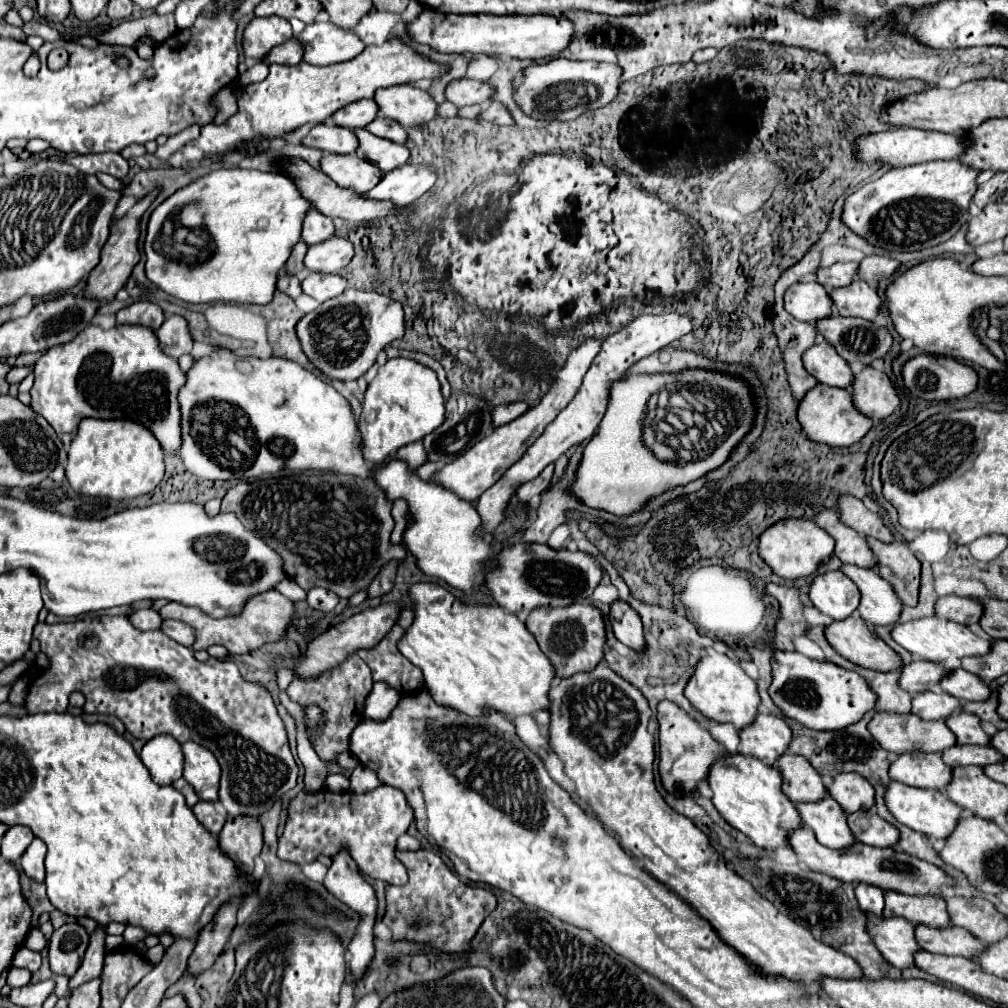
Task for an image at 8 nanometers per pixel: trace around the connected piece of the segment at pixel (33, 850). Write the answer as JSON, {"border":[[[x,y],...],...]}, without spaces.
{"border":[[[34,838],[32,844],[26,848],[24,856],[20,858],[22,870],[32,878],[42,882],[44,880],[44,856],[46,856],[46,846],[42,844],[40,838]]]}

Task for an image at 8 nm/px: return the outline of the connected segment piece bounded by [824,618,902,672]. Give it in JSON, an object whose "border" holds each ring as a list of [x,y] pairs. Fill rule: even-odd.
{"border":[[[836,620],[826,626],[824,636],[840,656],[856,666],[880,672],[898,670],[902,666],[900,656],[888,644],[884,644],[864,620]]]}

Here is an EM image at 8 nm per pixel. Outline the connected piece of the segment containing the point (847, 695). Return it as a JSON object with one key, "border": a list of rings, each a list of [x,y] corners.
{"border":[[[772,650],[772,682],[768,694],[772,702],[792,720],[812,730],[840,730],[858,722],[868,712],[876,696],[866,680],[826,660],[812,660],[798,652]]]}

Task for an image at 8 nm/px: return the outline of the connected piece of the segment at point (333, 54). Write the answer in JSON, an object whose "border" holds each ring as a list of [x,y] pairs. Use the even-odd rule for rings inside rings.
{"border":[[[314,22],[304,28],[300,36],[296,36],[304,46],[304,62],[314,66],[328,66],[356,58],[364,44],[350,30],[342,30],[332,22]]]}

